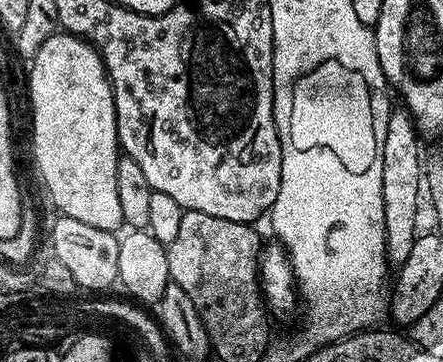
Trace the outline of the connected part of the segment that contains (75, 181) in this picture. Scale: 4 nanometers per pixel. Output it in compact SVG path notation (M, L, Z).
M55 32L48 36L48 40L44 40L44 44L40 44L29 66L30 106L34 109L34 162L38 165L38 174L51 200L62 209L59 211L65 217L84 220L84 224L92 224L92 228L117 231L123 225L120 200L116 197L120 147L114 89L110 87L110 79L106 76L102 55L79 35Z

